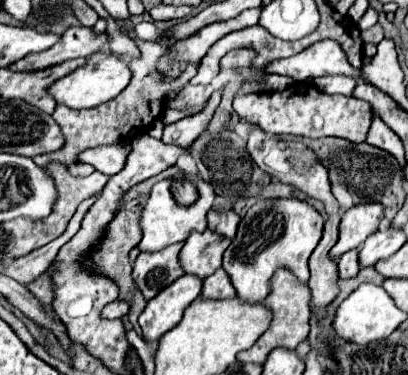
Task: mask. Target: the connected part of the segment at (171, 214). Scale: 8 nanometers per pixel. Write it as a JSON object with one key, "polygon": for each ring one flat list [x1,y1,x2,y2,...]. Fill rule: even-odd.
{"polygon":[[194,176,194,184,198,188,198,202,194,206,176,206,172,194,170,194,170,182,172,180,160,180,152,186,150,190,150,198,146,200,142,214,140,214,140,228,142,228,142,240,138,244,138,248,142,252,158,252,170,244,176,242,184,242,190,232,202,232,206,230,206,212,212,208,214,204,214,188,210,184,206,184,200,176]]}

